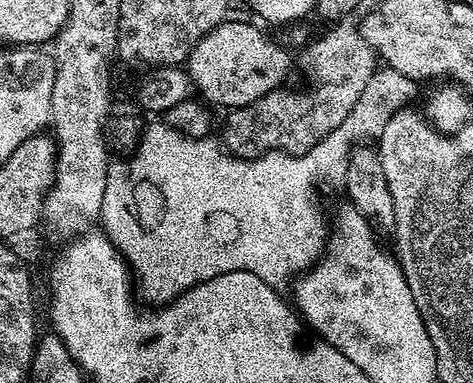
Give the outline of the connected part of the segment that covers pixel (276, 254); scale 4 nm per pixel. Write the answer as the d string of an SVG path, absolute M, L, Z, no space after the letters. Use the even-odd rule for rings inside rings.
M379 67L354 112L318 145L299 156L272 151L254 159L236 157L209 135L190 137L167 122L147 123L137 147L125 157L127 160L115 159L111 163L100 217L101 231L117 246L136 277L137 295L150 306L169 304L197 284L232 270L256 274L256 278L264 278L273 288L281 289L282 284L289 285L292 278L313 268L328 243L328 216L318 209L318 187L330 183L341 185L356 146L373 141L370 140L373 136L374 139L381 137L392 109L405 105L402 103L417 88L420 88L419 81L404 77L390 67ZM274 164L282 164L282 172L274 168ZM281 176L282 192L274 192L270 179L278 180Z

